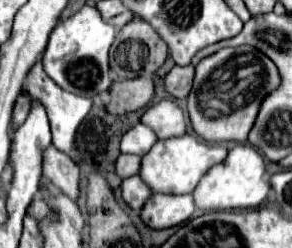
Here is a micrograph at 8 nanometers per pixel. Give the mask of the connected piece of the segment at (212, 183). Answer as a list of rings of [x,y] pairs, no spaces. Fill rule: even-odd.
[[[235,145],[227,159],[213,169],[199,181],[199,185],[193,191],[195,205],[205,211],[229,211],[229,209],[253,209],[259,207],[271,191],[269,177],[265,177],[265,161],[253,145]]]

